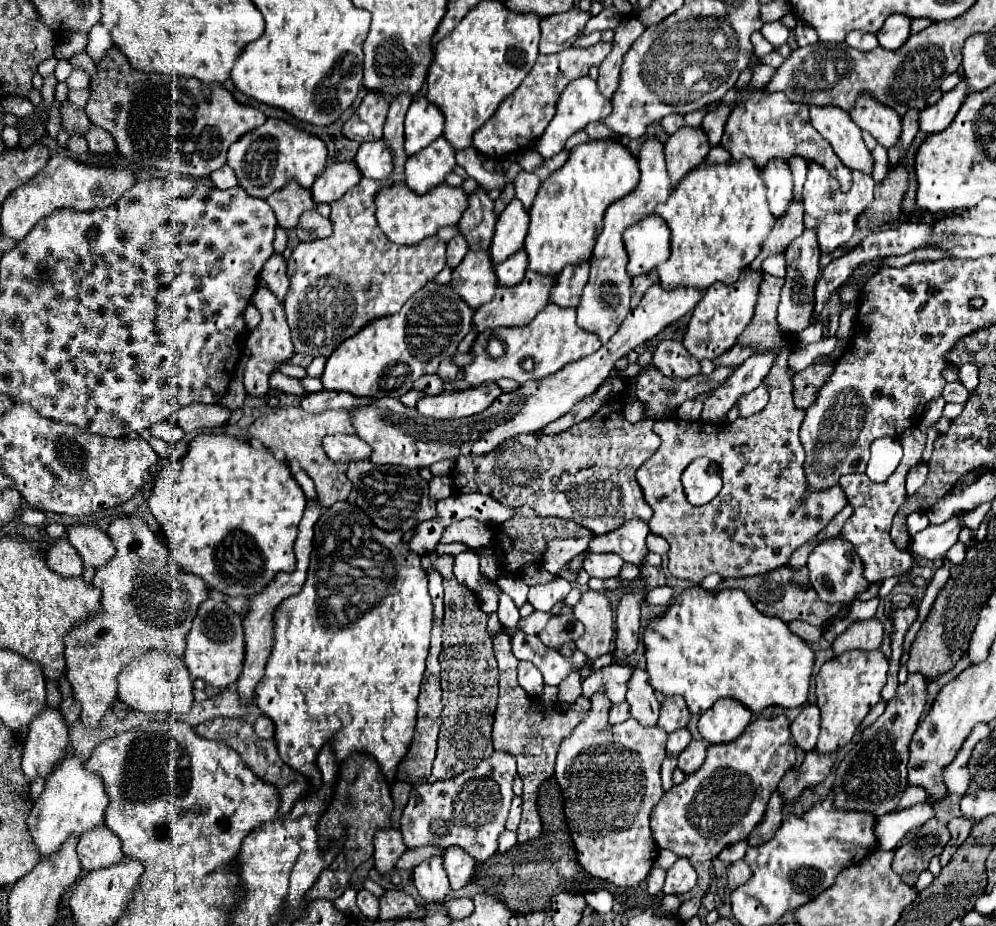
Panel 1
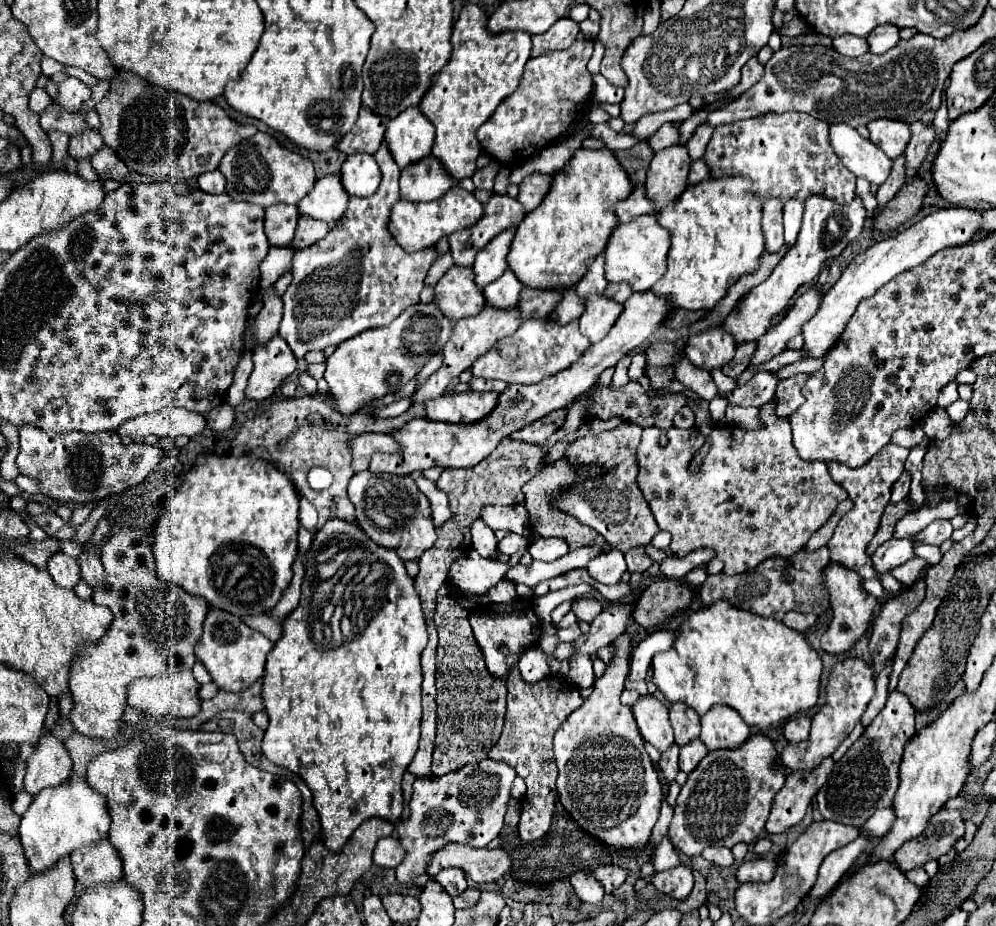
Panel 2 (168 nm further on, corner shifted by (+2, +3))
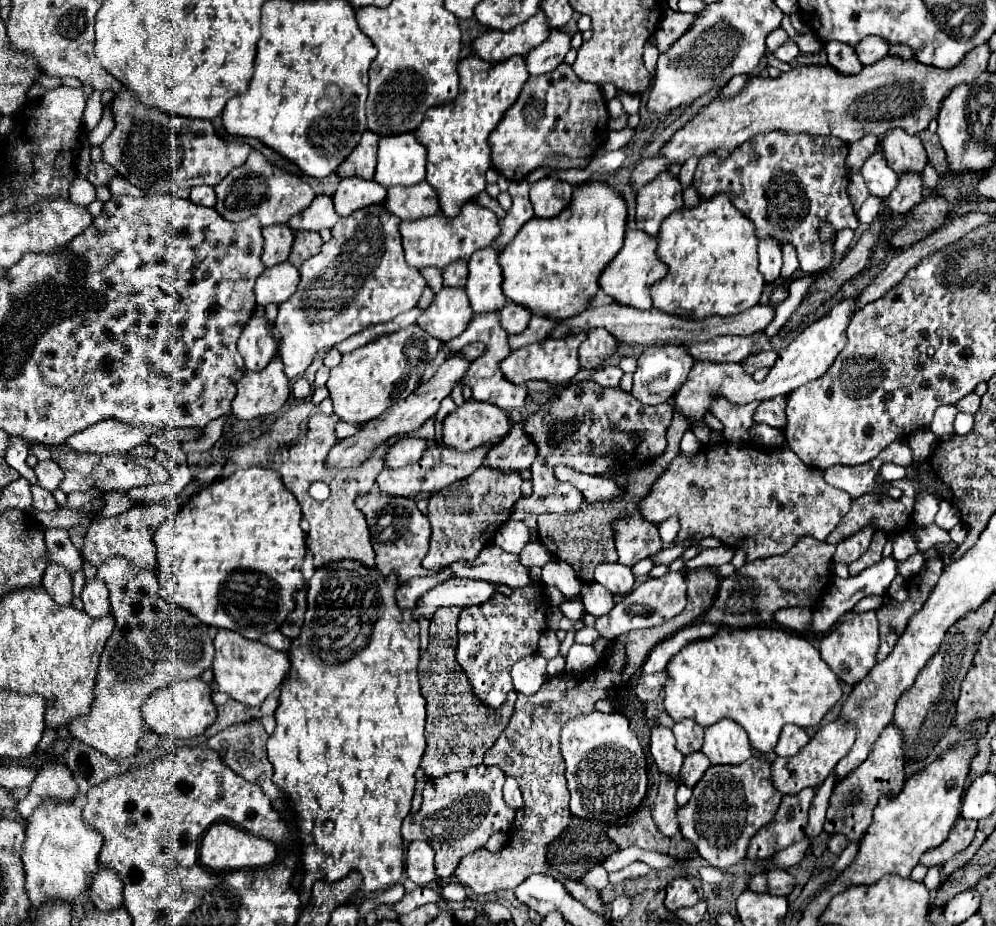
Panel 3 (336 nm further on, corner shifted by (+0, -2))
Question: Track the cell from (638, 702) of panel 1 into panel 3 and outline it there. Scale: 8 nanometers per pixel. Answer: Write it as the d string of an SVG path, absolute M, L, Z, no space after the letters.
M654 724L652 726L652 738L650 738L650 754L658 766L658 772L678 778L680 776L680 766L684 756L676 750L674 746L674 734L670 728Z

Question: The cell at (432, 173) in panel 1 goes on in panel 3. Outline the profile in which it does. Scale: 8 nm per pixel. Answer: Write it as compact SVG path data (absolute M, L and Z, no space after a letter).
M426 180L410 188L388 188L384 206L402 220L418 220L440 212L438 194Z

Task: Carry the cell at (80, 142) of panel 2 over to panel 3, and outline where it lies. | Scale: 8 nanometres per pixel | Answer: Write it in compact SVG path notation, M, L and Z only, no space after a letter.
M92 162L86 178L88 178L94 186L98 186L98 184L106 184L114 174L116 174L116 170L114 170L110 164L106 164L106 162Z

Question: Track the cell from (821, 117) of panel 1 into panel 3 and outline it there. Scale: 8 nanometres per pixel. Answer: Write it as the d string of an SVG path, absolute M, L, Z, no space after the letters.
M876 150L874 154L870 154L866 158L866 162L860 168L860 174L866 180L866 186L868 186L870 194L880 196L880 198L888 198L890 192L898 184L898 174L886 164L880 150Z

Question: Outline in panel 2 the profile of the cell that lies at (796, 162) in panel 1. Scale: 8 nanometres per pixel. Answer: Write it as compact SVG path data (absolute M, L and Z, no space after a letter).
M788 199L786 209L784 209L784 241L786 249L792 249L798 239L800 223L802 223L802 207L804 203L800 199Z

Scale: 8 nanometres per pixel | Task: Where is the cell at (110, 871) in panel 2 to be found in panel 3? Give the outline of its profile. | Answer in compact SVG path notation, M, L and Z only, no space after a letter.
M100 866L92 878L88 894L98 910L112 910L122 906L122 890L124 882L120 876L112 868Z

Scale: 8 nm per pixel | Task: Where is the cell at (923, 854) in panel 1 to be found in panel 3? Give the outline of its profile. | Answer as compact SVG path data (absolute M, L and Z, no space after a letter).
M960 818L958 824L950 830L950 836L938 848L930 848L930 850L926 850L922 854L920 864L924 864L926 868L938 866L938 864L946 864L956 852L964 850L972 842L974 832L976 832L976 826L978 826L976 820Z

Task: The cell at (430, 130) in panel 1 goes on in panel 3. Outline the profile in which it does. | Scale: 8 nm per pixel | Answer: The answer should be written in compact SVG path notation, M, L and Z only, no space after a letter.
M414 132L398 136L382 136L378 150L376 176L382 186L412 186L426 176L426 146L418 142Z

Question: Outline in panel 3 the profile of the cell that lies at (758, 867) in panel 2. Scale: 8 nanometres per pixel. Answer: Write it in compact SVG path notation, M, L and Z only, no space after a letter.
M776 868L776 870L768 870L766 874L768 874L768 892L770 894L788 896L796 886L794 878L786 870L778 870Z

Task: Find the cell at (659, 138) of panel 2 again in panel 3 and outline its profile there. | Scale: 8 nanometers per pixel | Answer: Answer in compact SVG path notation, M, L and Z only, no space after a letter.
M656 154L656 156L650 156L646 160L642 160L634 172L632 172L632 182L636 188L642 188L646 182L654 180L660 172L664 172L666 168L670 166L670 160L662 154Z

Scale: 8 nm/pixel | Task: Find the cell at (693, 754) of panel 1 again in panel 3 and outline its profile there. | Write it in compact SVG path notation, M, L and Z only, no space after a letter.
M690 752L690 754L686 754L684 756L684 764L682 764L682 772L680 772L682 784L686 784L688 788L692 788L702 778L702 774L706 772L708 766L710 766L710 760L702 752Z

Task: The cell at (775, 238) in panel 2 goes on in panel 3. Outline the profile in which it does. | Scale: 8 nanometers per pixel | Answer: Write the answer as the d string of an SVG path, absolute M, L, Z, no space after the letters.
M762 238L758 244L758 256L760 256L760 272L764 274L766 284L776 282L780 278L782 268L780 242L774 238Z

